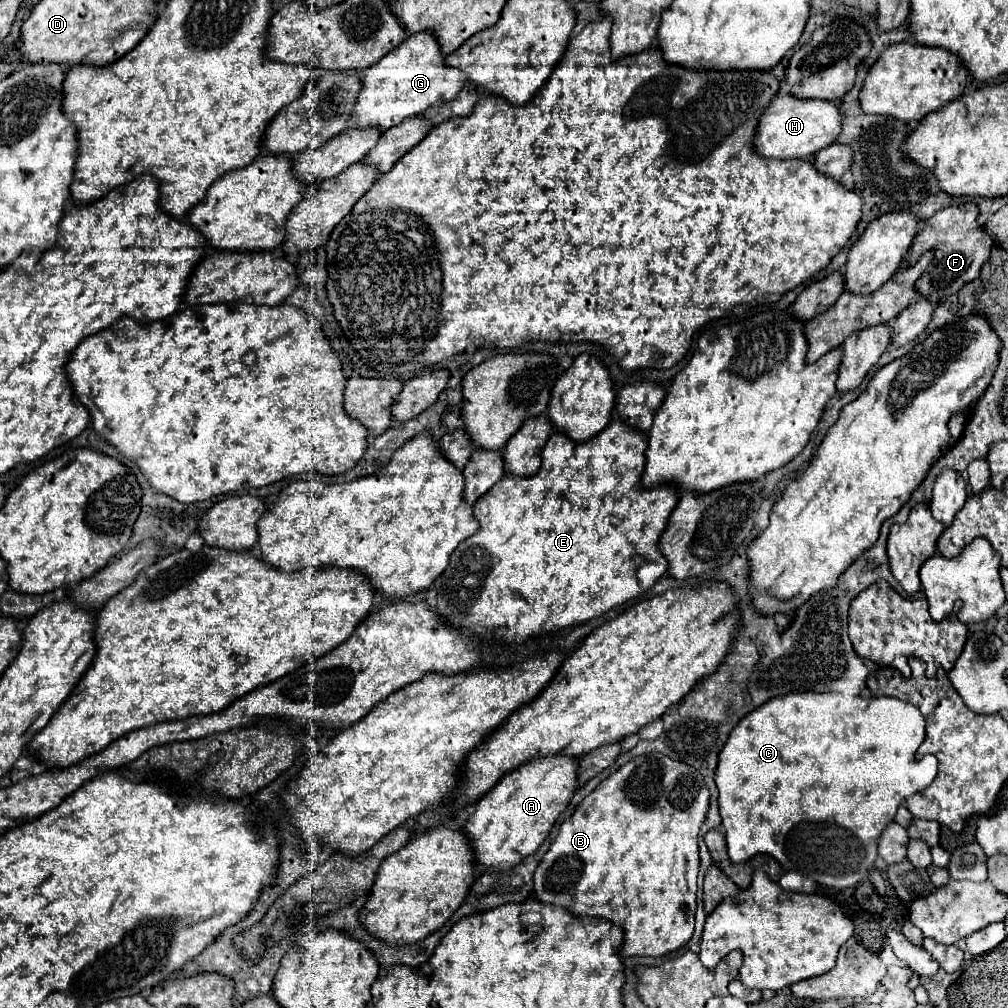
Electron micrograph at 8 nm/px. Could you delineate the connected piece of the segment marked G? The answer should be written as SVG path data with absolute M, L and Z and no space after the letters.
M429 31L415 33L397 49L387 53L379 63L361 71L361 91L351 113L351 127L375 127L379 131L387 131L407 117L421 115L431 105L453 101L463 85L465 75L459 69L445 65L445 57L439 51L437 39Z

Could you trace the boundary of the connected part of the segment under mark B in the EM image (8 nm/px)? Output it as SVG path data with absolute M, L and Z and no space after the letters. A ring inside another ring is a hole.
M647 753L631 759L625 763L621 769L611 773L605 781L601 781L575 809L571 815L569 823L563 821L559 827L559 833L555 841L551 843L549 851L541 859L541 865L537 867L537 873L533 873L533 891L535 899L541 903L553 903L565 909L567 913L573 915L583 915L583 917L599 917L607 919L613 925L619 925L623 929L623 947L619 951L621 957L631 957L631 955L647 955L647 957L661 957L667 953L673 953L681 949L693 935L693 925L695 925L695 893L697 893L697 873L699 873L699 849L697 849L697 835L699 827L705 821L705 813L709 809L709 791L703 783L703 777L691 769L689 765L681 761L673 761L661 753Z

